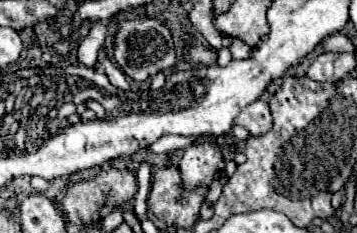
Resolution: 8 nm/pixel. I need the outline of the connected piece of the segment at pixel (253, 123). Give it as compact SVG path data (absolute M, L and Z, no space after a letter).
M257 99L255 103L247 105L235 119L235 125L245 127L251 135L263 135L271 129L271 111L269 105L263 99Z

